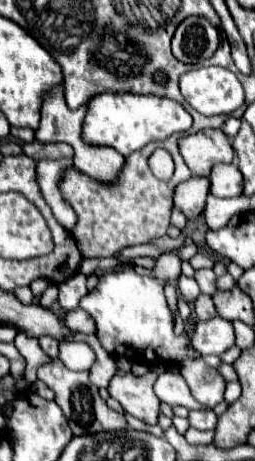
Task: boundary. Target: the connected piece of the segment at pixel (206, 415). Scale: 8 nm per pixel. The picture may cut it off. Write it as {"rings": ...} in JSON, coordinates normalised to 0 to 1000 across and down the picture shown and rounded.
{"rings":[[[741,892],[741,922],[780,935],[835,931],[851,922],[851,900],[835,892]]]}

